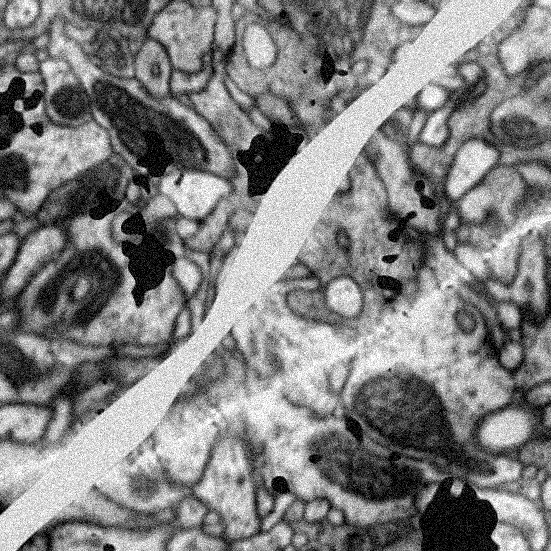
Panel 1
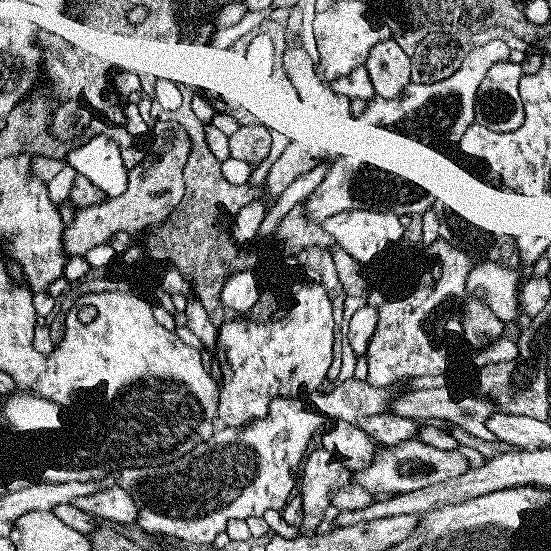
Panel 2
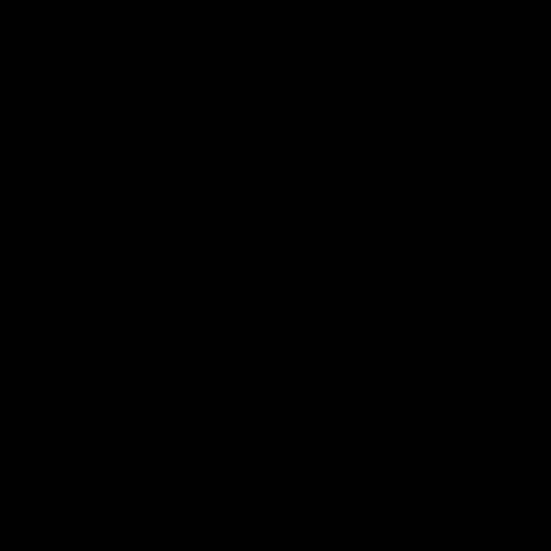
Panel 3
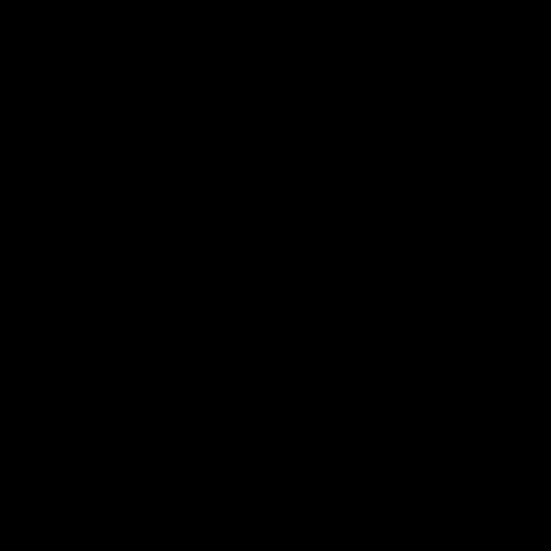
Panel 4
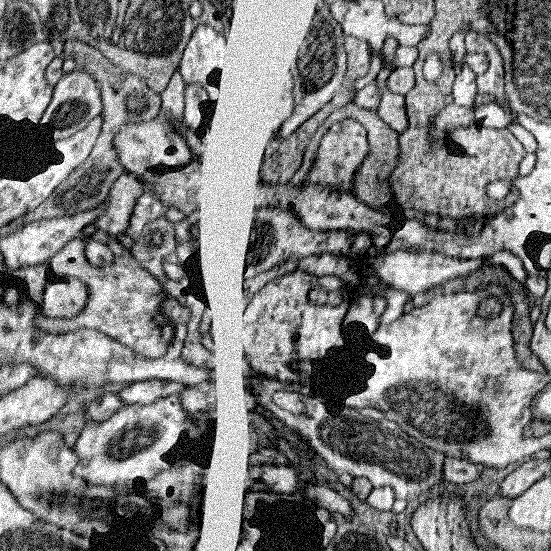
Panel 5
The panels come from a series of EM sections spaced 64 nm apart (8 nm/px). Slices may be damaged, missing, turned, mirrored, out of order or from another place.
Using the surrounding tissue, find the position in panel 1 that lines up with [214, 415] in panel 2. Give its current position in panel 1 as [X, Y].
[348, 404]

